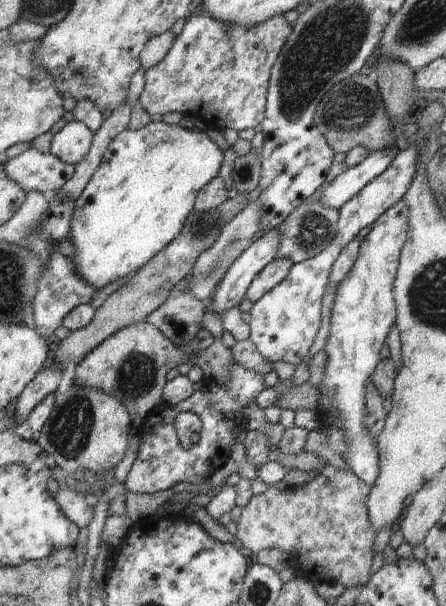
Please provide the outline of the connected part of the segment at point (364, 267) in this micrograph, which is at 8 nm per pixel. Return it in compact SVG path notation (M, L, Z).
M403 199L391 205L371 226L369 233L360 242L359 256L347 278L337 286L334 306L331 313L331 330L324 351L327 355L325 378L319 386L321 407L328 410L332 417L337 417L346 434L345 446L347 452L343 460L353 472L370 487L376 484L379 472L379 457L377 442L372 439L366 429L366 384L380 361L380 350L386 342L391 327L396 321L396 302L394 295L394 280L399 266L400 252L406 239L408 229L408 206Z

